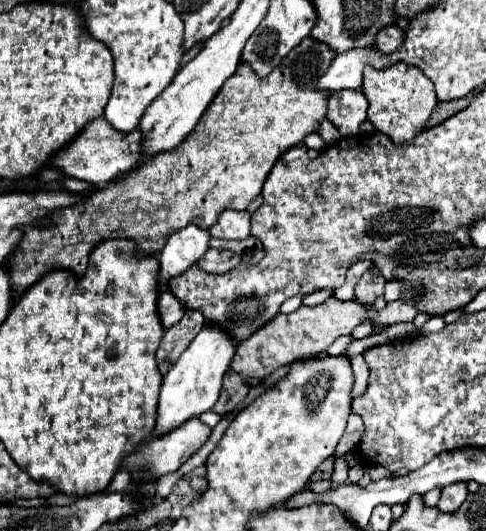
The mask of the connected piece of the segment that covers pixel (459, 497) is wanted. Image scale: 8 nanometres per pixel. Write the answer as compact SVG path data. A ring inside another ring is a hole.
M459 482L453 486L445 486L445 490L441 490L441 498L437 502L437 510L451 514L455 510L459 510L459 506L465 502L467 498L467 484Z

